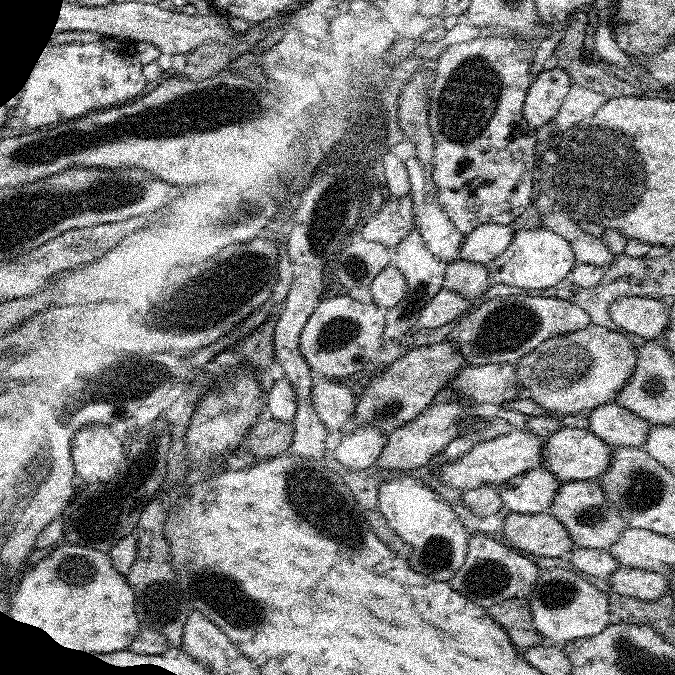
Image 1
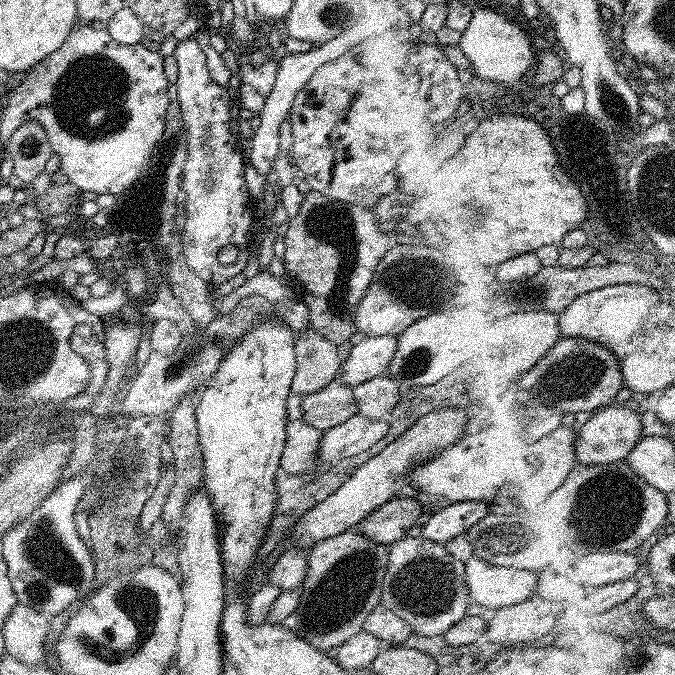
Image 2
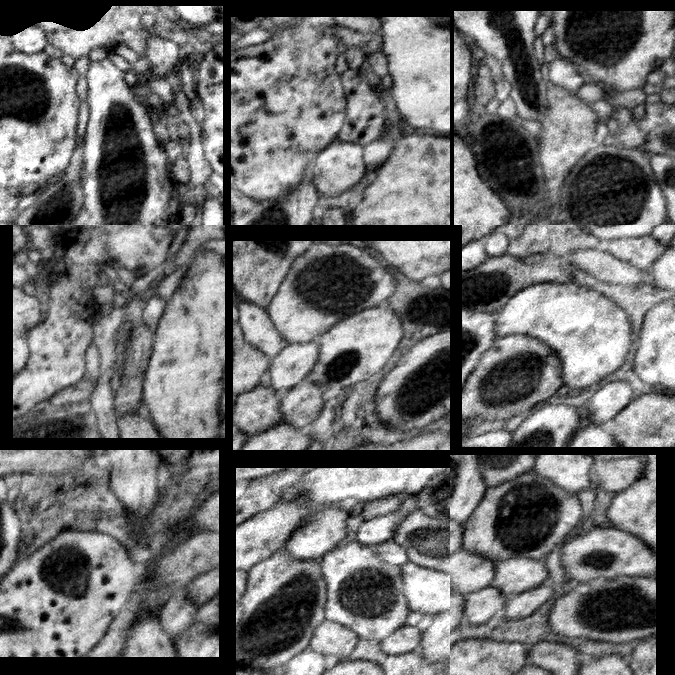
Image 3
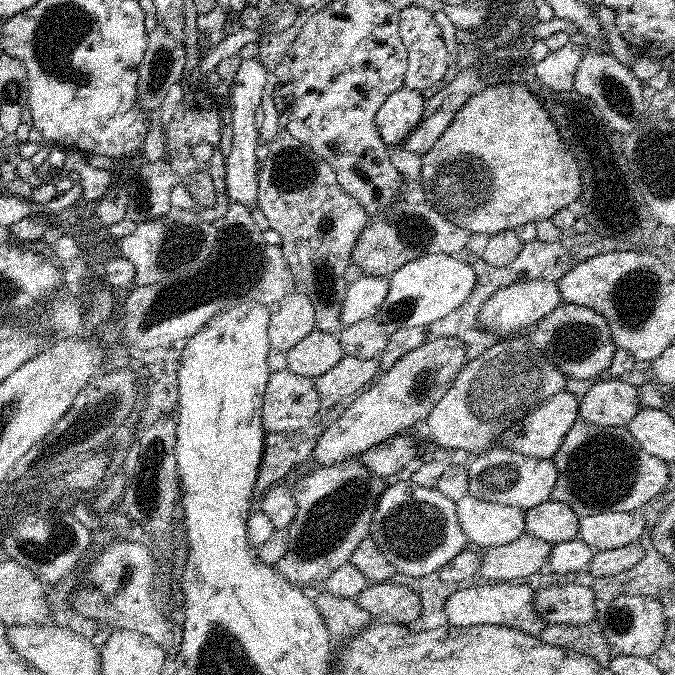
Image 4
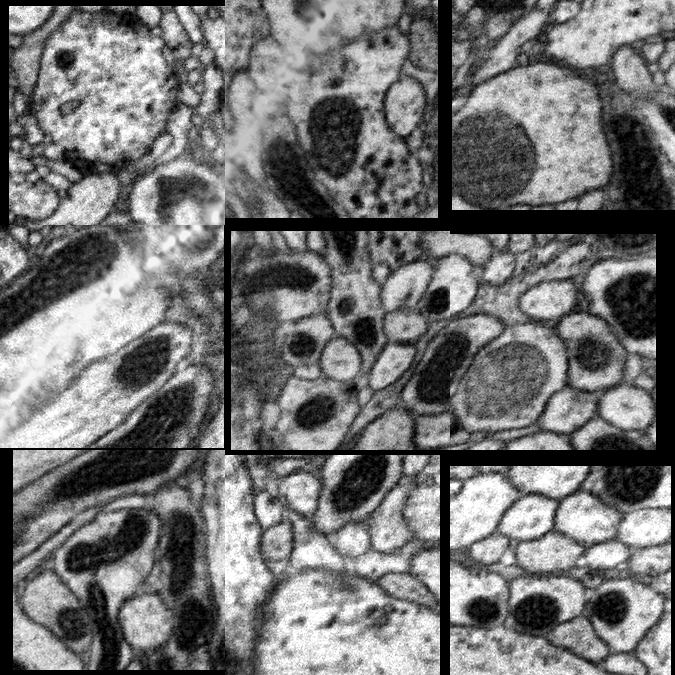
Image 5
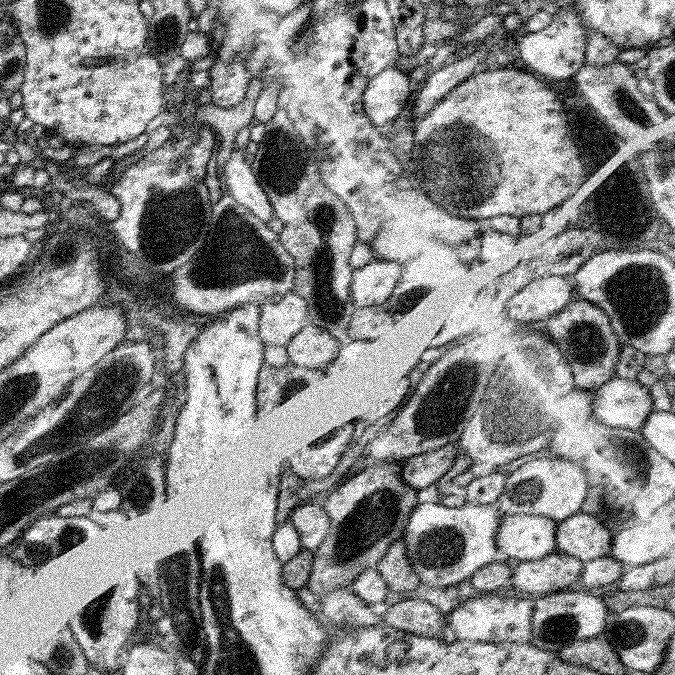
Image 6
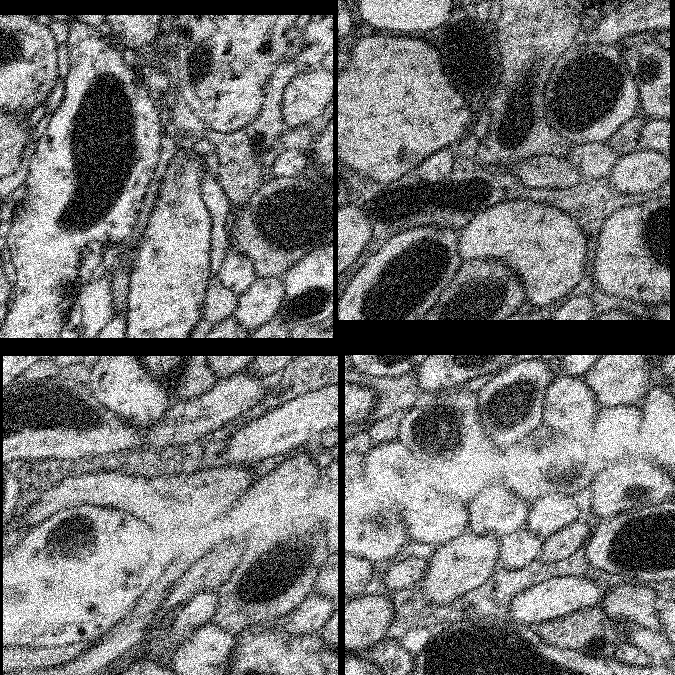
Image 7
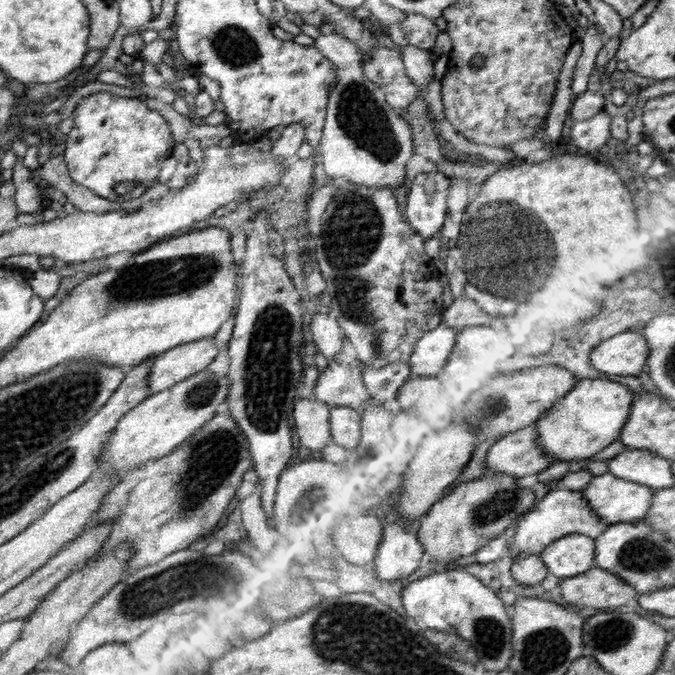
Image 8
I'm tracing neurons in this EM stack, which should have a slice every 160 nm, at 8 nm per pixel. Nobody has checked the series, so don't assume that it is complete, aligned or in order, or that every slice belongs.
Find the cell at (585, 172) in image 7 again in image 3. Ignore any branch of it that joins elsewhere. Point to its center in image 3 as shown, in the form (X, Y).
(642, 251)

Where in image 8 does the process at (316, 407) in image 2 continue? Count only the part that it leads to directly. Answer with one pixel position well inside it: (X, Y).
(347, 422)

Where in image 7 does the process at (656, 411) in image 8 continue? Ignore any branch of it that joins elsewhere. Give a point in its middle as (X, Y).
(484, 293)

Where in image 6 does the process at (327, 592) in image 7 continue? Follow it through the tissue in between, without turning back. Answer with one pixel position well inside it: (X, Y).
(397, 570)

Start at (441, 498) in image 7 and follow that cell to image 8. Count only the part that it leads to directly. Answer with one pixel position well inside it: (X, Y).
(571, 556)

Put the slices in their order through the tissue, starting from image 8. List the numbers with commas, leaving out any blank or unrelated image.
8, 1, 5, 6, 4, 2, 3, 7

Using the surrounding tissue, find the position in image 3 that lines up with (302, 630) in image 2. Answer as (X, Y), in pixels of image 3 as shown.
(258, 639)

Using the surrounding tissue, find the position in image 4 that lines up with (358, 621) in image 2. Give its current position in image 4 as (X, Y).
(335, 567)

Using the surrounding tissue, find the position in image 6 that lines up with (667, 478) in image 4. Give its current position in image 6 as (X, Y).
(668, 482)

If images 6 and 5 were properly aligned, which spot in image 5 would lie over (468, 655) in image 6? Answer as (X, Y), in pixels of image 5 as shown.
(456, 640)

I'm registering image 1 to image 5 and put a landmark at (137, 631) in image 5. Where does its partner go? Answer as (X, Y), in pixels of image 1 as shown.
(86, 475)

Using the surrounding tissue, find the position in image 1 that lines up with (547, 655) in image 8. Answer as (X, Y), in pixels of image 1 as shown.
(484, 580)

